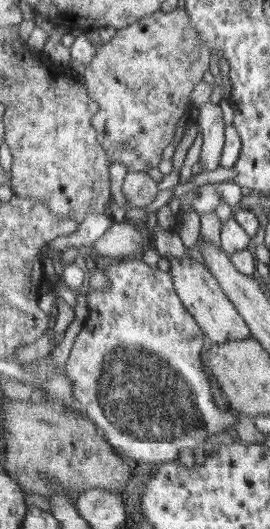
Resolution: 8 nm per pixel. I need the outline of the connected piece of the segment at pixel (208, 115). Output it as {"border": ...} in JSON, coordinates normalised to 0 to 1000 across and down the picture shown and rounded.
{"border":[[[778,189],[737,202],[730,234],[756,268],[744,284],[752,323],[804,323],[815,318],[815,301],[833,278],[833,219],[811,195]]]}

